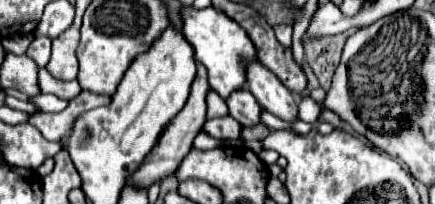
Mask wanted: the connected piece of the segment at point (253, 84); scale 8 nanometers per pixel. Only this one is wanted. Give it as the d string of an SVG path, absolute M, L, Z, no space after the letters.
M259 62L247 64L247 88L257 98L257 102L277 118L285 122L297 122L297 104L291 92L279 82L279 78L269 72Z

